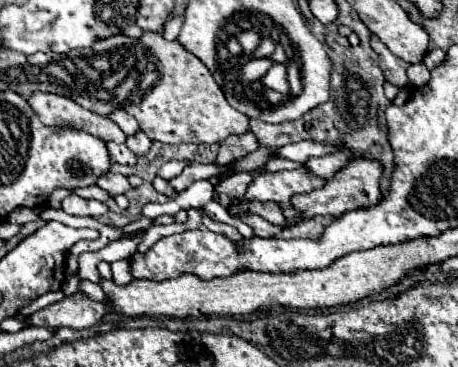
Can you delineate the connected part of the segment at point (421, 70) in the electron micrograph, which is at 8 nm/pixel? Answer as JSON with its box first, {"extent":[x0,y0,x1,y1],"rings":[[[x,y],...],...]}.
{"extent":[408,64,430,86],"rings":[[[410,64],[408,78],[410,78],[412,86],[424,86],[424,82],[428,82],[428,78],[430,78],[430,70],[424,64]]]}

